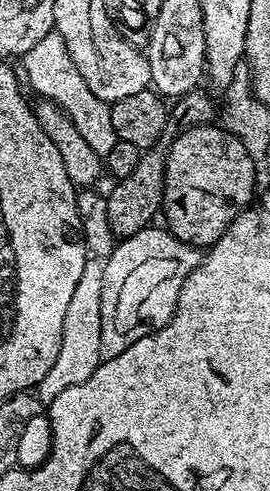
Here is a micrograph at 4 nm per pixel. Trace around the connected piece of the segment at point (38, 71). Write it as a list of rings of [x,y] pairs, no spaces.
[[[52,30],[49,35],[45,35],[36,46],[31,47],[24,53],[21,64],[23,64],[23,75],[27,79],[32,89],[44,100],[51,100],[69,115],[74,127],[84,136],[85,143],[98,153],[99,157],[105,158],[111,152],[118,140],[113,128],[111,105],[97,98],[89,85],[81,77],[73,57],[69,55],[68,47],[60,33]]]

